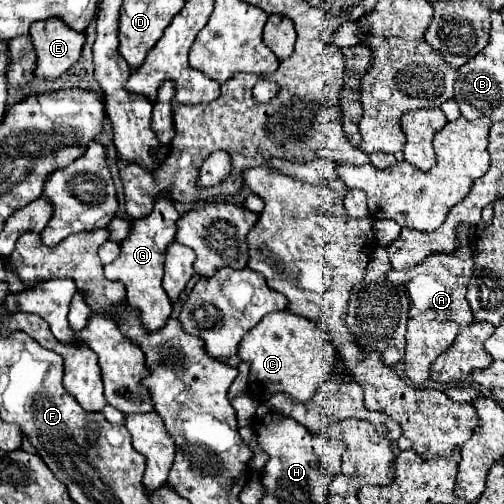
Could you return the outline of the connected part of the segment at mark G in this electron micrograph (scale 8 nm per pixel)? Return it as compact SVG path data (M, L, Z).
M162 195L148 217L132 221L132 235L120 245L122 247L120 257L104 266L107 279L124 284L126 289L124 303L138 311L142 327L150 333L160 331L172 313L172 303L162 289L162 271L164 271L164 253L168 245L174 243L176 239L178 217L180 213L174 209L174 203L168 201L166 195Z

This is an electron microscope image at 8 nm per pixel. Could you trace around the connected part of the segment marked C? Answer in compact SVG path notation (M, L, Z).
M288 311L268 313L260 323L248 331L240 343L240 359L250 361L250 393L264 401L276 393L288 393L298 403L308 403L316 397L316 389L332 379L336 361L336 349L320 327L300 315Z

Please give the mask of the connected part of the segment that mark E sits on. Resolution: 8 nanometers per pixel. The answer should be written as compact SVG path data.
M58 17L32 23L30 35L38 55L38 79L58 79L64 75L80 59L86 43L86 33L70 29Z

